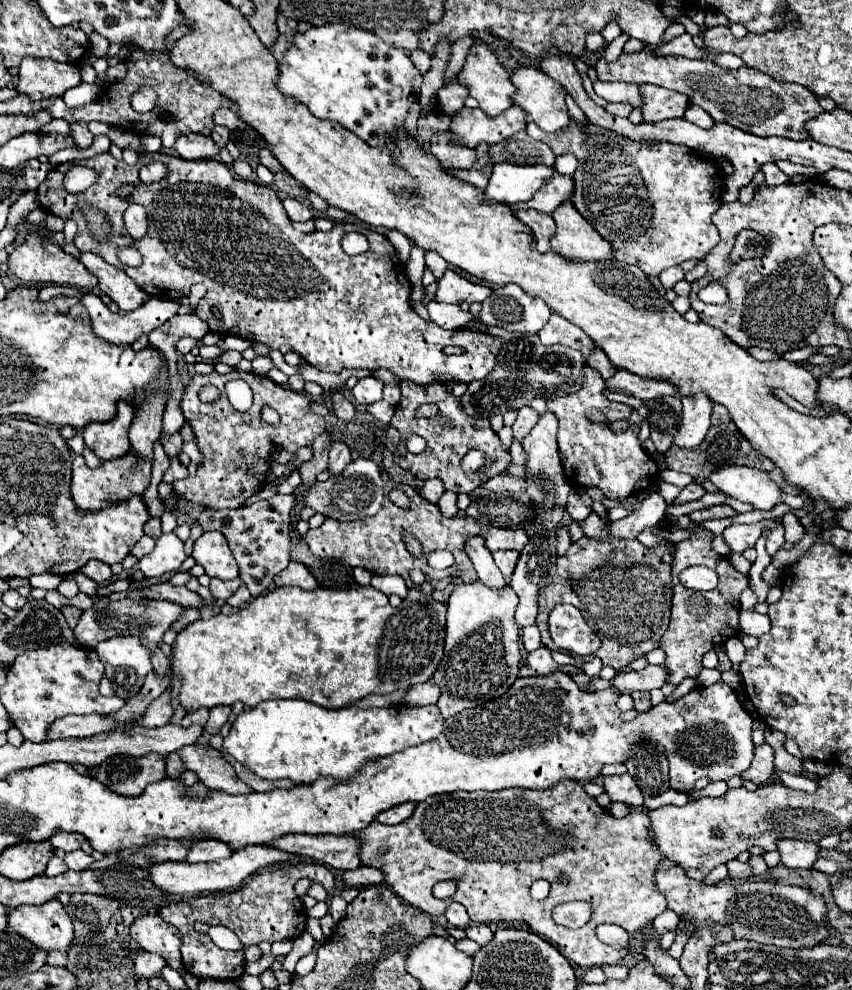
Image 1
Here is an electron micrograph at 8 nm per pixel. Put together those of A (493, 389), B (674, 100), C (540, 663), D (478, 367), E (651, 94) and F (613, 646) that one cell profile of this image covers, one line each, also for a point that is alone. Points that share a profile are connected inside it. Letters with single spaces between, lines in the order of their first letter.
A
B E
C
D
F

